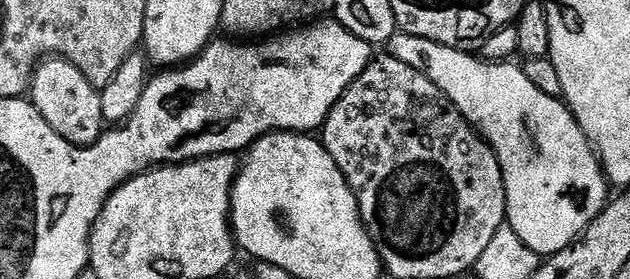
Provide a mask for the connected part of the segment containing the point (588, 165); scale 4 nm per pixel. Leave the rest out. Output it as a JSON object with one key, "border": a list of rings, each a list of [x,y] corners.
{"border":[[[399,31],[388,40],[386,53],[387,56],[406,63],[406,67],[414,67],[420,73],[425,73],[446,94],[452,106],[468,120],[468,124],[476,130],[477,134],[488,142],[488,146],[494,151],[498,163],[502,167],[502,179],[506,187],[506,207],[508,208],[506,224],[517,233],[526,247],[540,254],[541,258],[547,259],[552,254],[562,251],[566,246],[573,245],[583,234],[584,230],[590,227],[590,223],[607,206],[610,200],[610,192],[608,193],[610,182],[604,175],[604,166],[600,164],[600,159],[596,155],[596,150],[589,143],[588,136],[580,130],[580,125],[576,122],[576,117],[573,113],[568,110],[567,104],[560,97],[551,97],[542,91],[538,91],[538,87],[534,87],[534,83],[530,83],[530,79],[526,79],[523,68],[519,64],[493,63],[463,49],[451,49],[445,45],[434,43],[430,39],[418,39],[418,35],[410,35]]]}

